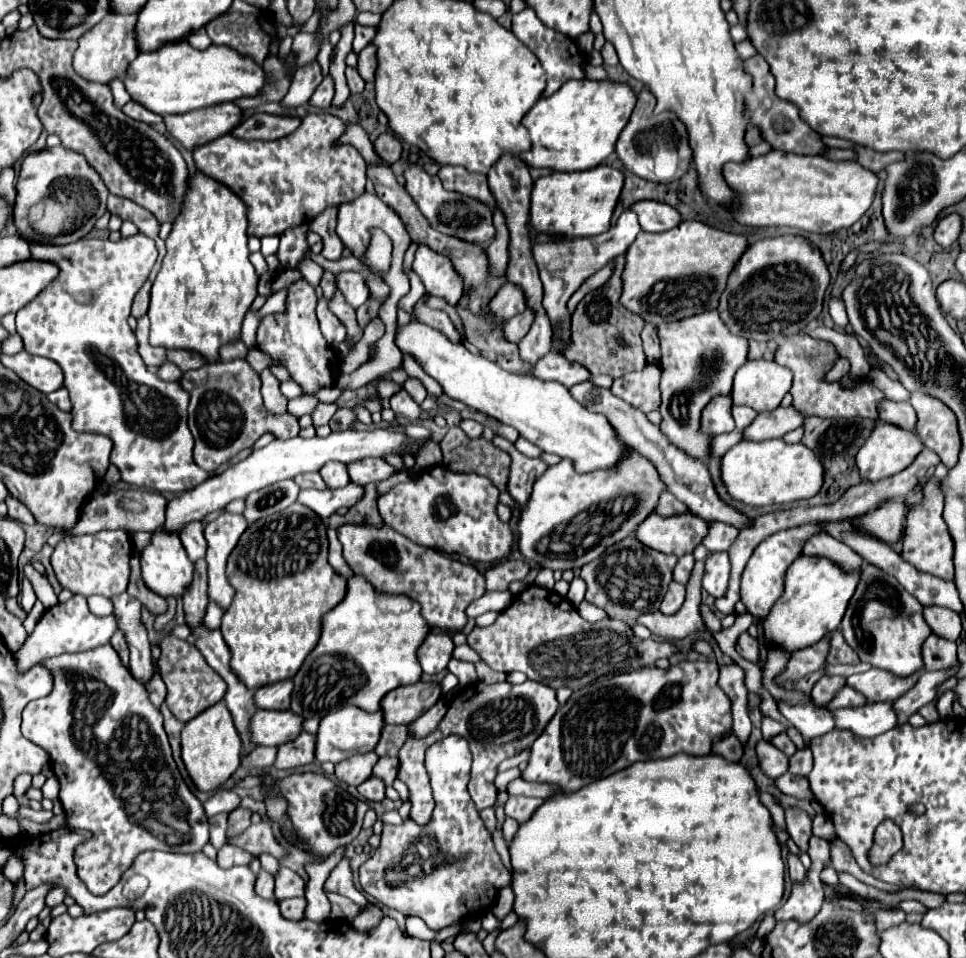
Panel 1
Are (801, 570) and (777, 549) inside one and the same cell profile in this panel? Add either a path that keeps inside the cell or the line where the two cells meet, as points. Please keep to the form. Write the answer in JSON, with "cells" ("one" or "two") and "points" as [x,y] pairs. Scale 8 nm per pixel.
{"cells":"two","points":[[762,621],[769,615],[771,608],[774,608],[775,602],[783,595],[786,588],[785,577],[787,570],[802,555]]}

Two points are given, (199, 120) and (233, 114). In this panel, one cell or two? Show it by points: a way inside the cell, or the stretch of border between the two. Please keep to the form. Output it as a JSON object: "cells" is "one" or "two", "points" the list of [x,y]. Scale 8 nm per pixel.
{"cells":"one","points":[[204,117]]}

